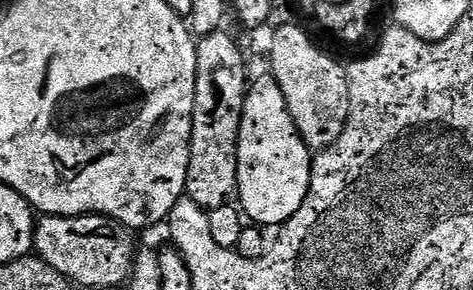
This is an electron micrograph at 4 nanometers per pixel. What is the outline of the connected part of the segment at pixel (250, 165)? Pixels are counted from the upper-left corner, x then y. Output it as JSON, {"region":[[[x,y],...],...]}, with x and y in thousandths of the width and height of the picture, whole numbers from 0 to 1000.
{"region":[[[558,259],[529,283],[522,338],[514,359],[510,438],[505,441],[505,507],[501,514],[501,631],[505,659],[501,703],[520,759],[548,783],[581,776],[594,783],[645,700],[645,672],[658,628],[660,517],[636,479],[611,383],[603,369],[603,328],[586,300],[579,266]]]}

